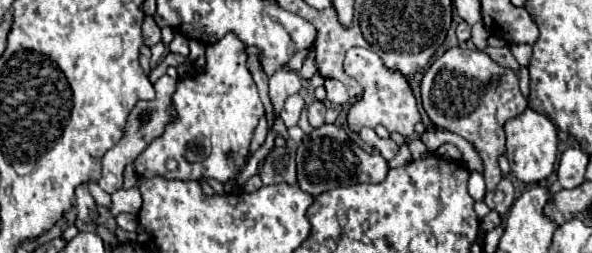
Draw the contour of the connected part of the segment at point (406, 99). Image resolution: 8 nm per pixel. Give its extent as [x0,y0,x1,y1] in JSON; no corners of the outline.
[345,47,421,139]

